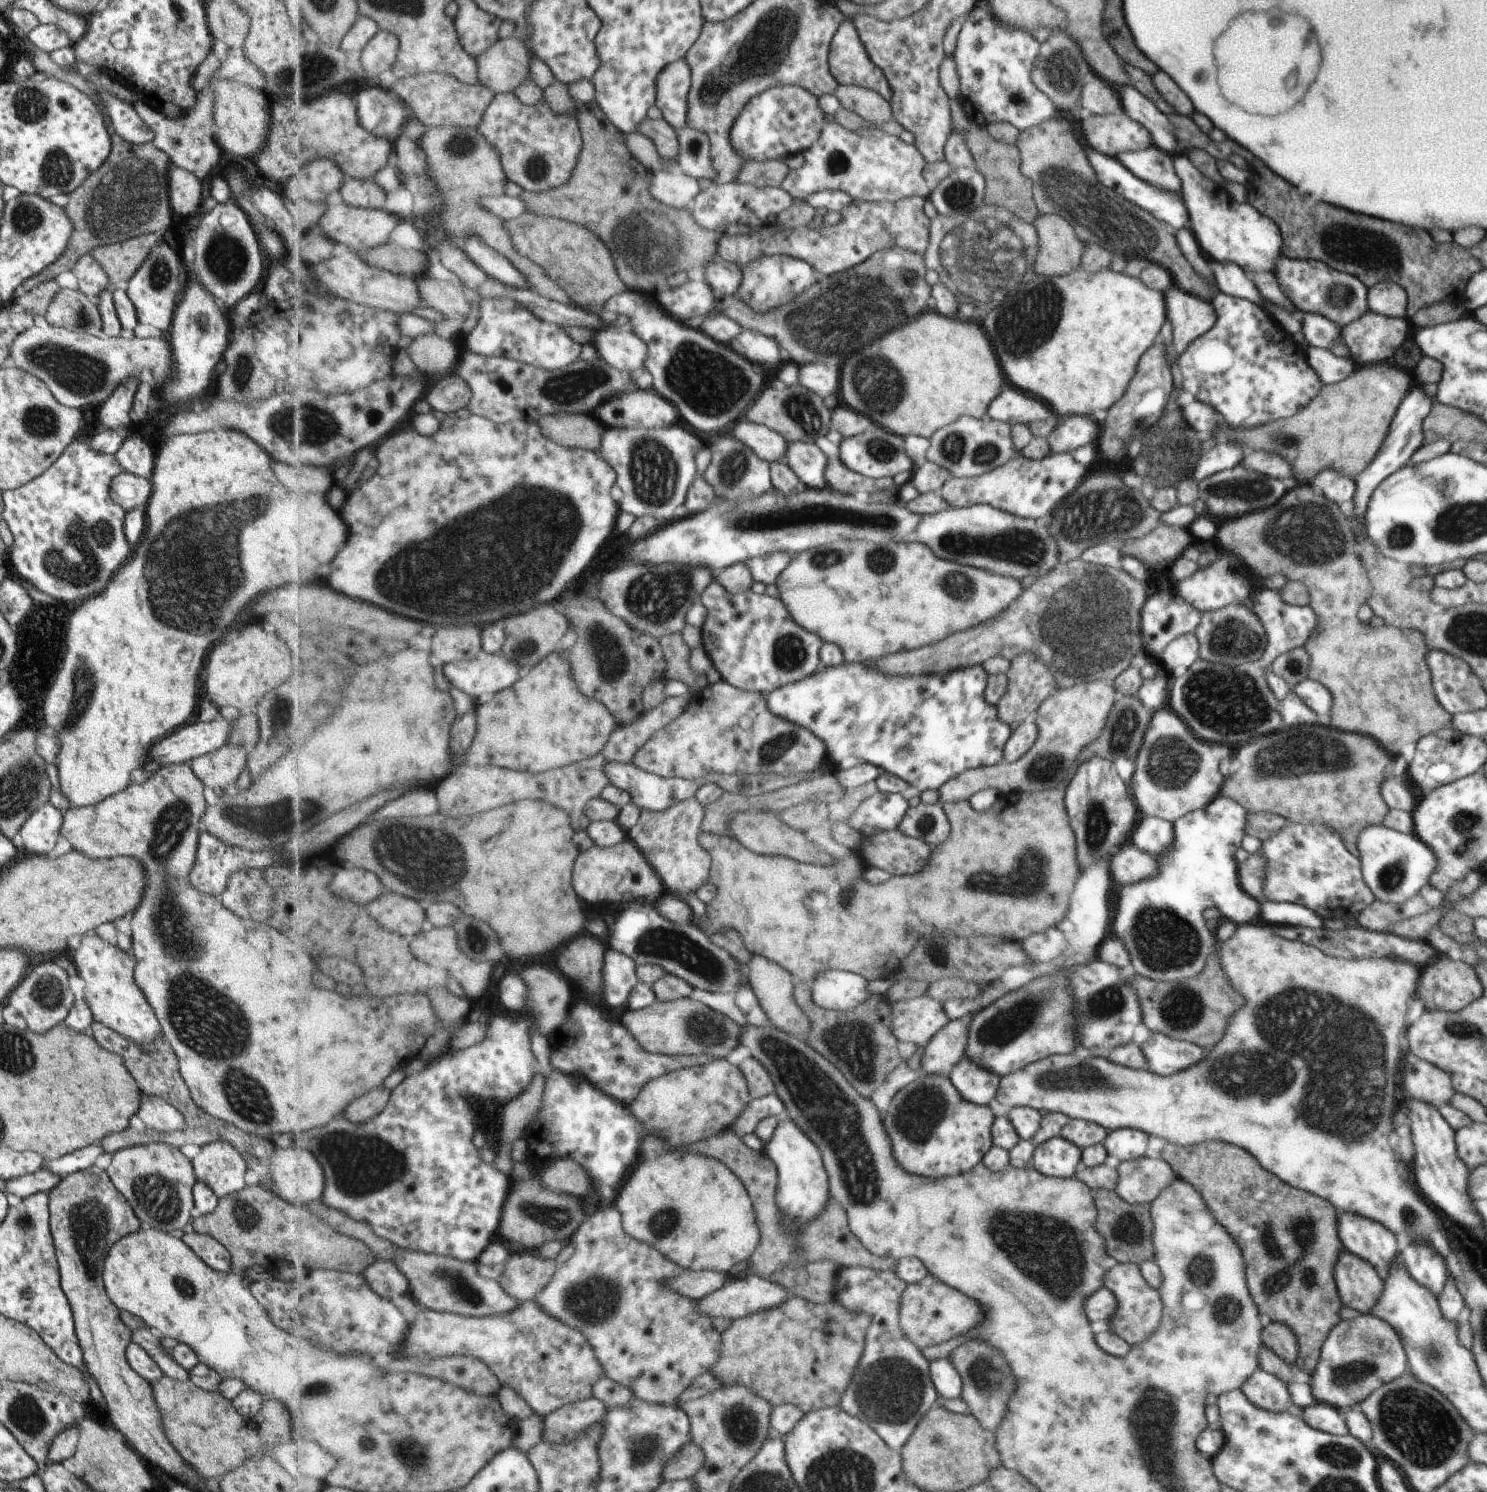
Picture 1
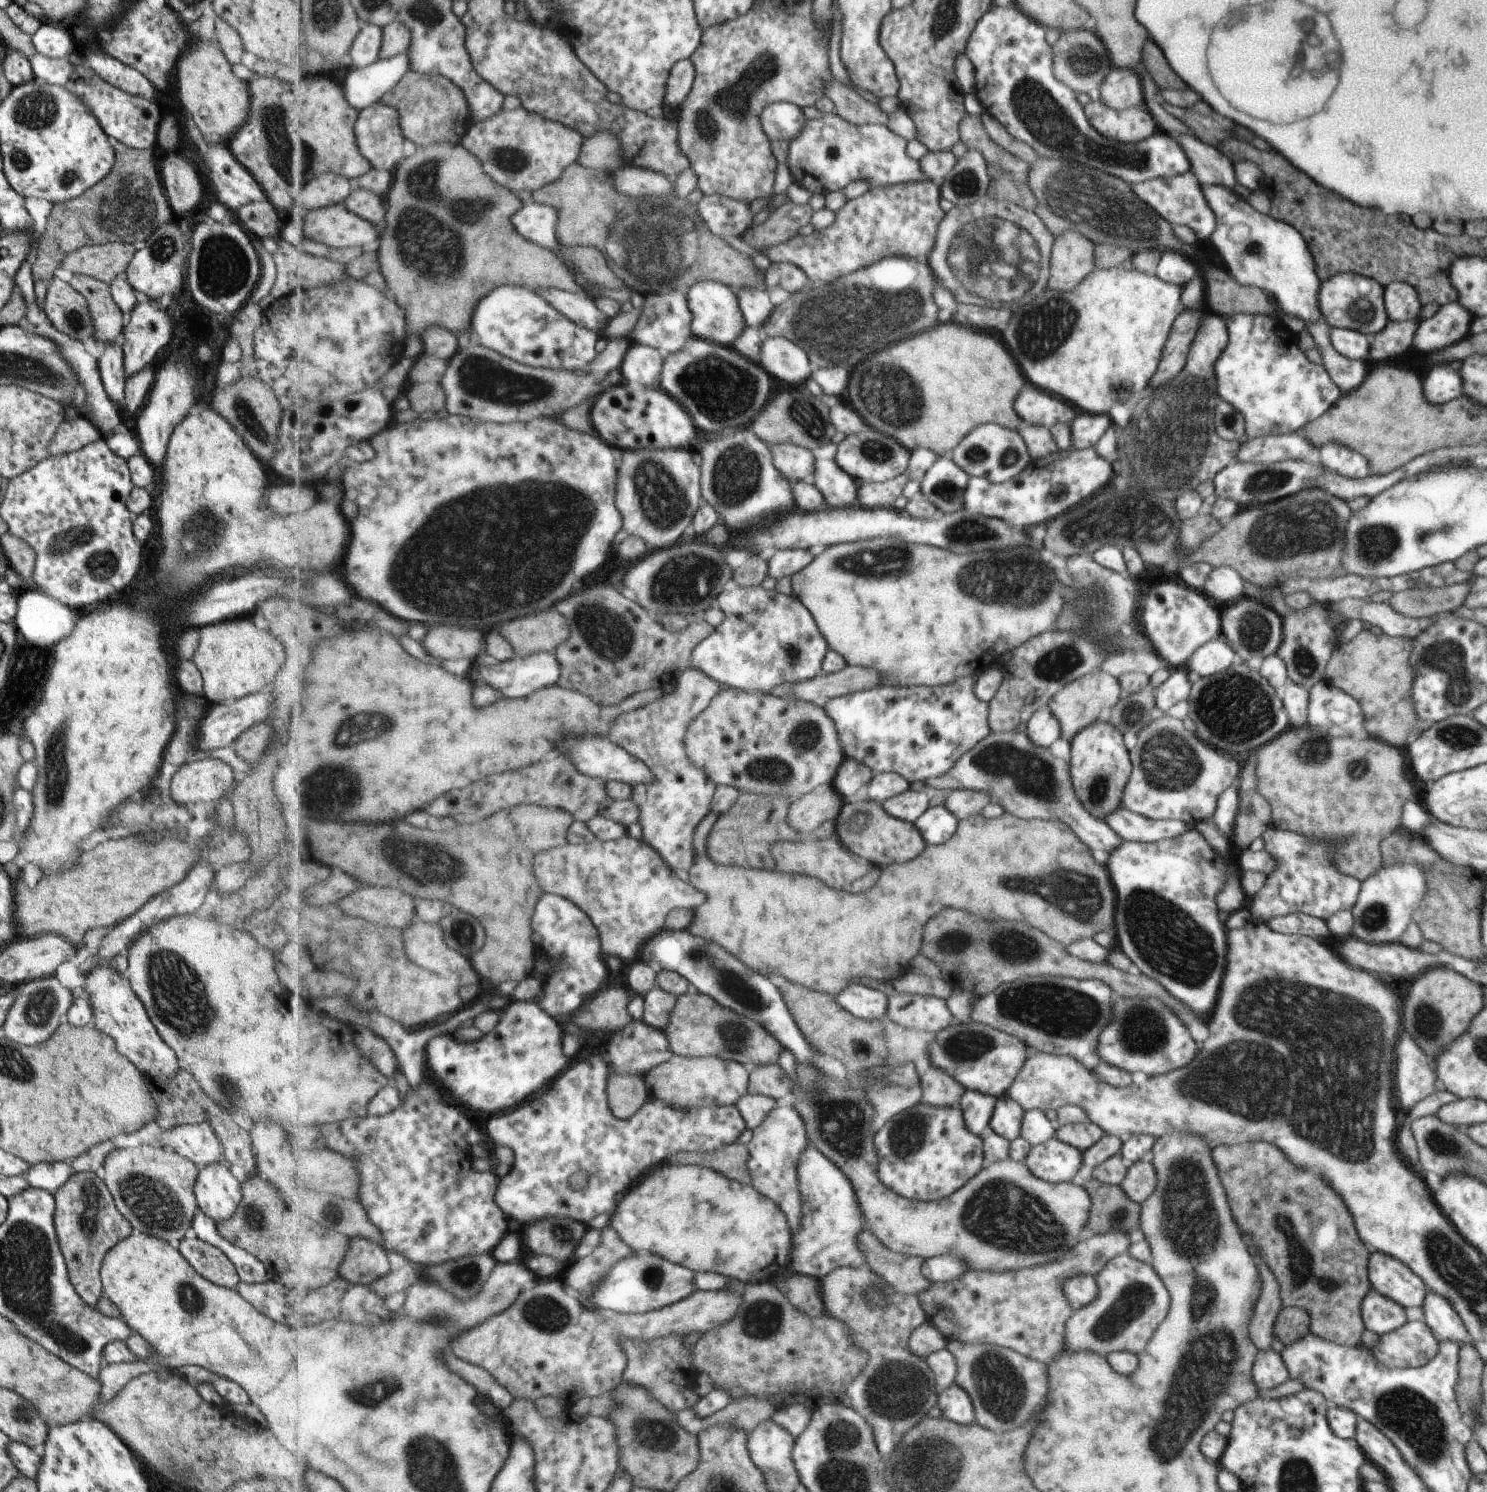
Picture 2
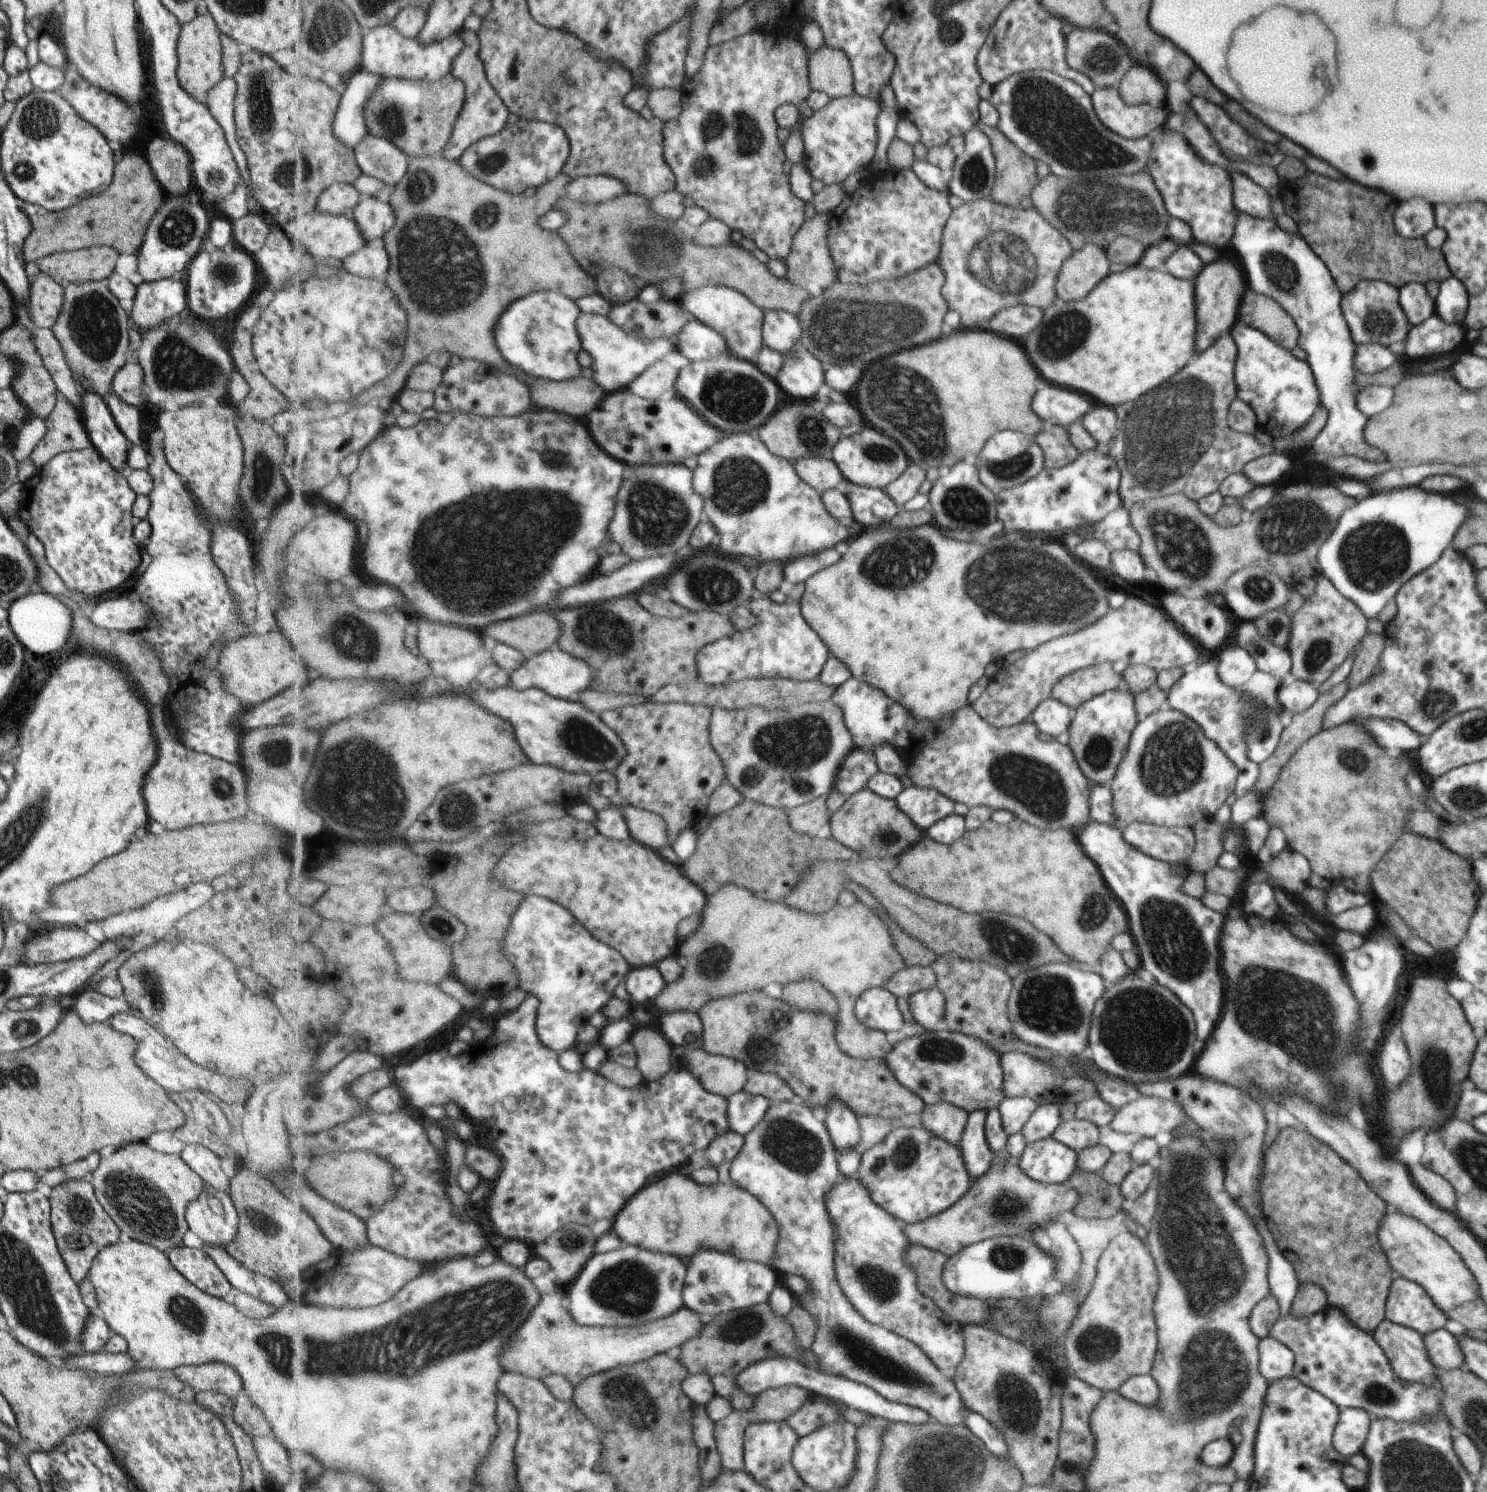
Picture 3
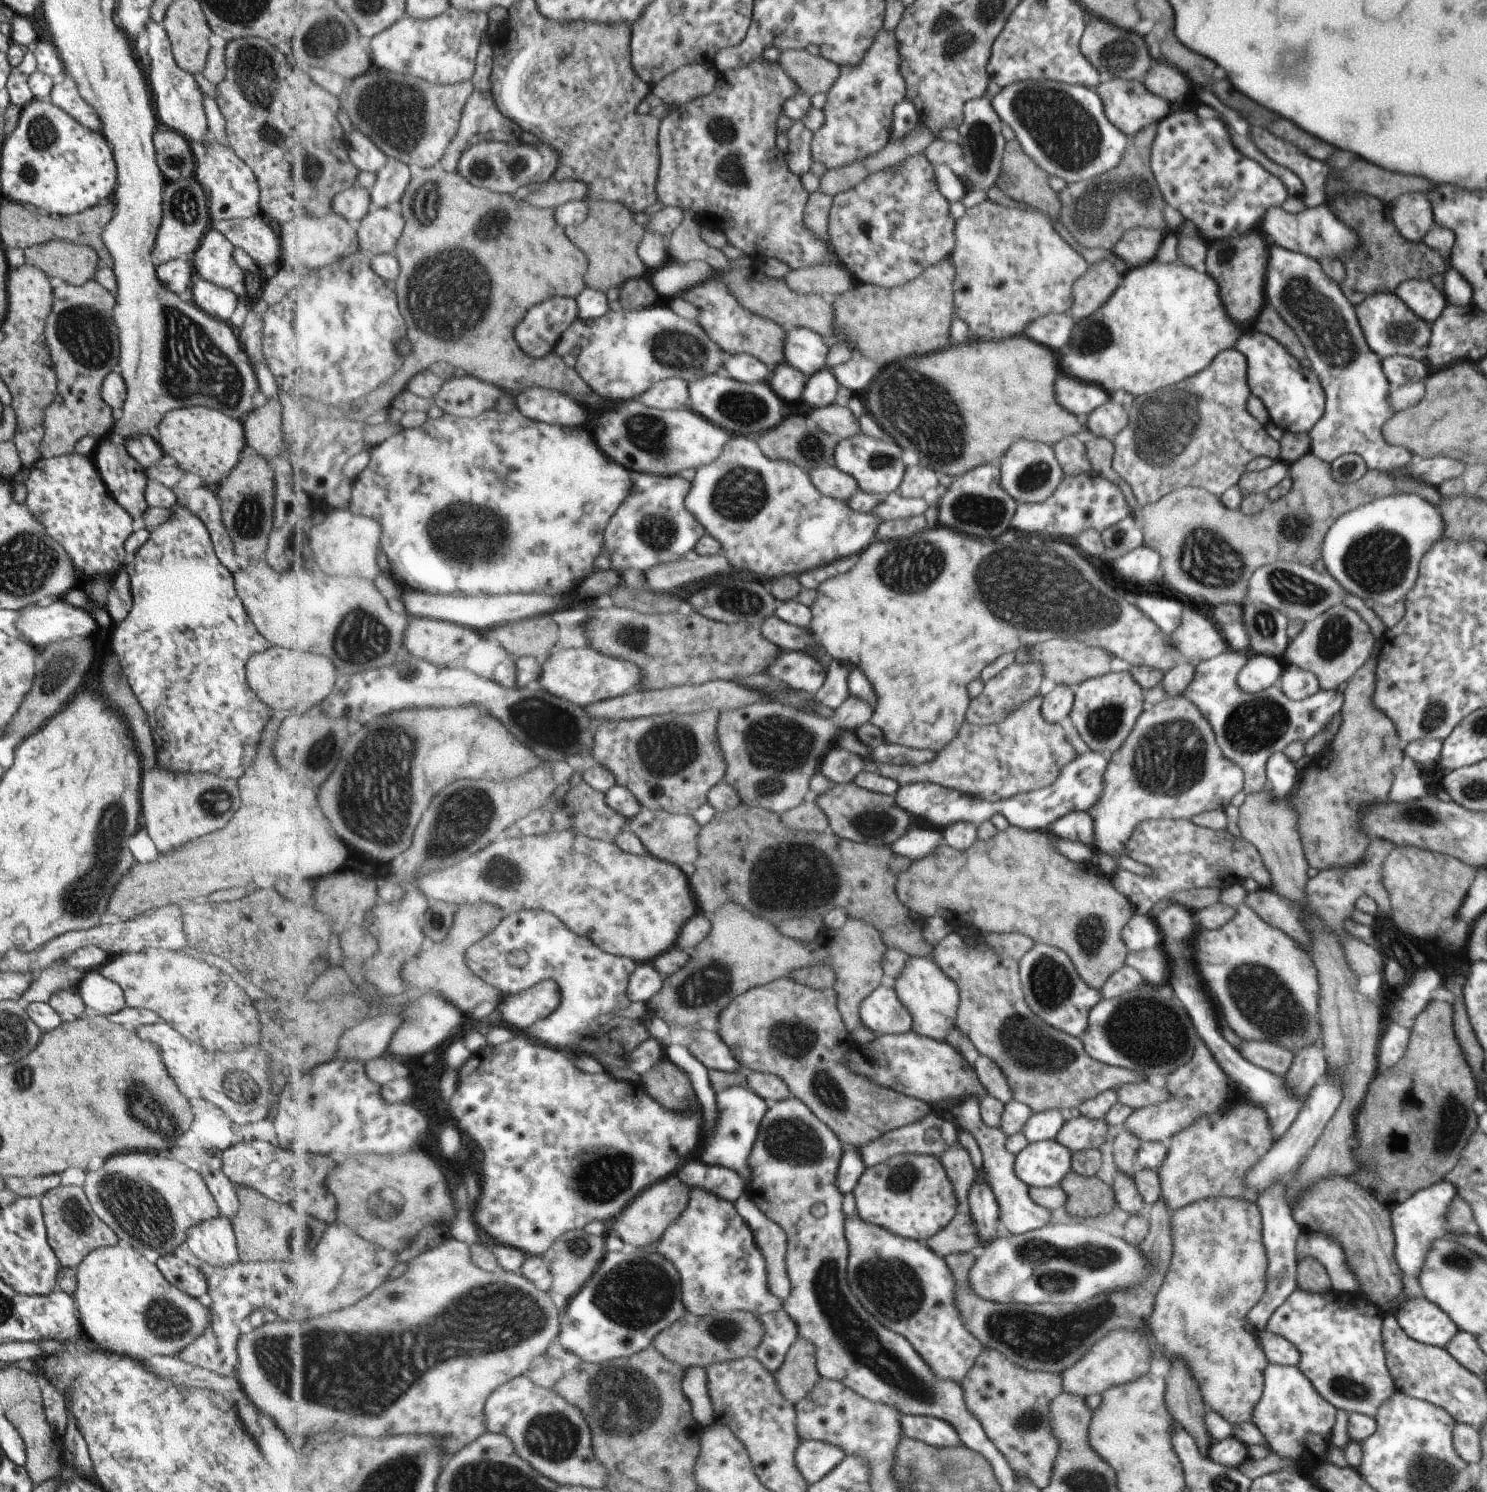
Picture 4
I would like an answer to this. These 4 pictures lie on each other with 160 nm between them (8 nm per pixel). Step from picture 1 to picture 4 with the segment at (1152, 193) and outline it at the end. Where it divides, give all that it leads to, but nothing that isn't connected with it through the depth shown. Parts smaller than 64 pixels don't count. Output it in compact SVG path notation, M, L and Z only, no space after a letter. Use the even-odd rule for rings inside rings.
M1191 110L1173 112L1157 124L1151 146L1151 169L1157 184L1160 184L1164 202L1174 208L1185 221L1189 220L1196 228L1197 235L1207 243L1257 232L1264 210L1270 206L1280 207L1288 196L1287 189L1276 176L1261 168L1256 161L1241 156L1233 148L1225 125L1219 119L1201 120Z

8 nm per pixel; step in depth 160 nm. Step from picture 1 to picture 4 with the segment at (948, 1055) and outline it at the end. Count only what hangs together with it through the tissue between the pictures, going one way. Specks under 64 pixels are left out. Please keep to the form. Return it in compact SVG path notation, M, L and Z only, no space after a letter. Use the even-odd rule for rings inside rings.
M959 1143L947 1148L940 1158L954 1184L958 1196L958 1206L961 1211L966 1211L968 1190L974 1177L973 1165L967 1151Z

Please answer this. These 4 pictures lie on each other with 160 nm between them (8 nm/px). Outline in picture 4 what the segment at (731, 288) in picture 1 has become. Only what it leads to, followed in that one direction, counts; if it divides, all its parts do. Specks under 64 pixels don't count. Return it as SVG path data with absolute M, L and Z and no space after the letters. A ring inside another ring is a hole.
M794 326L787 329L784 340L784 358L807 376L827 367L829 342L818 332L807 327Z

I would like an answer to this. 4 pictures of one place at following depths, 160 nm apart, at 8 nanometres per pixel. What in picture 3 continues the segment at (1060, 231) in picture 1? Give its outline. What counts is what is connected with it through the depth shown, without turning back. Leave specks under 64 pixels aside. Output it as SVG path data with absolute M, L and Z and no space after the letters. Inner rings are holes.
M1084 244L1065 259L1056 274L1056 296L1062 301L1082 299L1107 273L1109 262L1103 250Z

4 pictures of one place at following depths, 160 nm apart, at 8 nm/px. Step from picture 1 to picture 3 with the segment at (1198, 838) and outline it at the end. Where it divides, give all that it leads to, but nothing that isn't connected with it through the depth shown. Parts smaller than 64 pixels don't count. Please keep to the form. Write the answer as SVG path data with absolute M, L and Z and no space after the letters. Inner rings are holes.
M1090 820L1073 834L1085 854L1099 866L1103 880L1127 911L1127 931L1134 940L1140 966L1191 1011L1196 1036L1195 1060L1221 1008L1219 934L1223 916L1205 906L1200 898L1181 891L1184 878L1176 873L1177 862L1172 865L1142 853L1124 839L1119 829Z

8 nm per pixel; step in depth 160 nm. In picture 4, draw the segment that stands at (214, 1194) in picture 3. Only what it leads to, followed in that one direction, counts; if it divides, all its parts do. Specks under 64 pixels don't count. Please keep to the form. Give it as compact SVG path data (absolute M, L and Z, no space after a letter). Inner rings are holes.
M220 1213L191 1225L186 1230L184 1241L203 1264L217 1268L239 1262L232 1225Z

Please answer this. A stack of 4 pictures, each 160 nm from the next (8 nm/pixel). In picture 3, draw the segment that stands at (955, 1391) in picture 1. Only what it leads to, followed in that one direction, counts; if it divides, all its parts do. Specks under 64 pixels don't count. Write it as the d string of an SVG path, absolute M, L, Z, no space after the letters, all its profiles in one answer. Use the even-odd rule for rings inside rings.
M964 1407L962 1418L964 1426L973 1433L973 1436L988 1446L989 1452L995 1456L1002 1456L1002 1459L1010 1459L1002 1436L980 1414Z

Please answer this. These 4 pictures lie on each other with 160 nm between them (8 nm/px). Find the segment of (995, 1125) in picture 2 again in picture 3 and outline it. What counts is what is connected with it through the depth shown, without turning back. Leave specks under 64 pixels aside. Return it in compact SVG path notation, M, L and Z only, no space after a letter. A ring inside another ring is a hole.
M1023 1097L1003 1098L1003 1102L996 1109L999 1113L1001 1126L1007 1136L1020 1132L1036 1106L1031 1099Z

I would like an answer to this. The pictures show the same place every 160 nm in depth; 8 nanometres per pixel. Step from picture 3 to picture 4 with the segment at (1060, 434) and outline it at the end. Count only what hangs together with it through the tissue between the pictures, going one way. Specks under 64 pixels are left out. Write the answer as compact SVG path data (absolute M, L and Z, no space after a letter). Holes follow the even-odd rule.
M1066 436L1051 447L1055 452L1056 461L1063 469L1064 476L1091 472L1092 468L1085 454L1084 444L1079 441L1078 436Z

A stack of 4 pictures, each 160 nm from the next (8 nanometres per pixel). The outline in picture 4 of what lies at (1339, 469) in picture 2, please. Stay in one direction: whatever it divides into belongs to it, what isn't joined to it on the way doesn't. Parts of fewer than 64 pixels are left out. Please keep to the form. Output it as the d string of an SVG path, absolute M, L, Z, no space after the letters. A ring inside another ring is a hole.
M1265 237L1264 242L1268 245L1267 251L1267 276L1265 277L1265 288L1264 288L1264 298L1265 302L1275 310L1275 312L1285 321L1285 324L1293 330L1297 335L1299 342L1303 345L1307 364L1311 367L1312 371L1317 375L1317 378L1323 386L1324 389L1324 412L1321 415L1319 422L1313 426L1312 430L1308 432L1310 436L1310 452L1316 459L1320 461L1330 463L1337 456L1341 454L1357 454L1363 459L1367 470L1371 471L1394 471L1396 468L1401 467L1404 472L1404 466L1408 465L1408 462L1412 459L1413 454L1408 450L1405 450L1403 447L1395 446L1394 444L1387 444L1381 434L1381 429L1383 428L1385 422L1390 419L1390 416L1395 412L1391 410L1391 407L1386 401L1386 394L1389 388L1388 380L1380 367L1381 358L1376 355L1368 347L1368 344L1365 342L1363 329L1360 327L1360 324L1357 322L1356 313L1354 312L1353 304L1344 296L1344 293L1340 291L1340 287L1331 279L1323 270L1321 266L1316 262L1313 257L1307 256L1305 253L1295 252L1291 249L1286 249L1281 245L1278 245L1275 241L1269 237Z

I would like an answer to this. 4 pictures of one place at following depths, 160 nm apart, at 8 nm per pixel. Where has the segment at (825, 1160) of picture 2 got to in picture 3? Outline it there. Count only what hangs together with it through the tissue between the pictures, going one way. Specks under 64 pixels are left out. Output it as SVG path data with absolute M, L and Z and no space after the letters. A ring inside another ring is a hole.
M841 1173L836 1185L828 1192L826 1205L832 1223L836 1229L836 1247L834 1261L836 1262L836 1277L842 1291L854 1304L854 1307L872 1323L888 1328L892 1333L905 1337L920 1346L932 1361L945 1374L954 1374L964 1356L964 1337L961 1325L951 1321L946 1314L925 1296L918 1286L918 1276L914 1267L908 1262L906 1252L911 1242L904 1232L905 1222L887 1209L877 1204L872 1197L870 1188L859 1178Z

